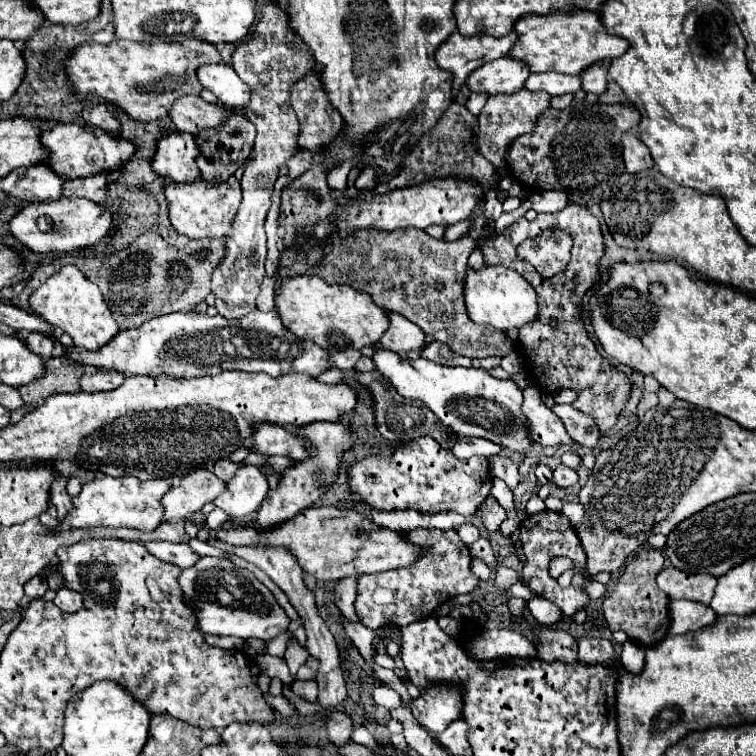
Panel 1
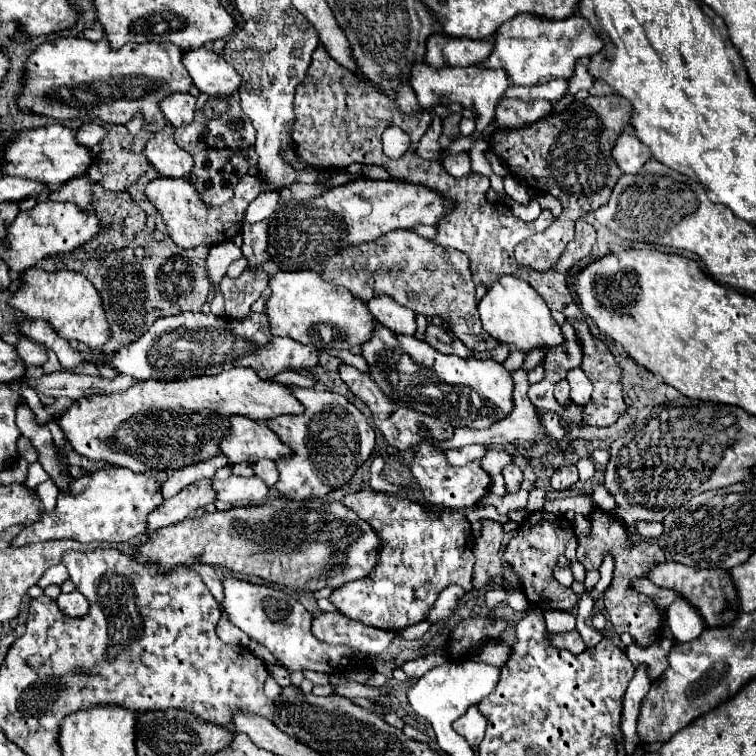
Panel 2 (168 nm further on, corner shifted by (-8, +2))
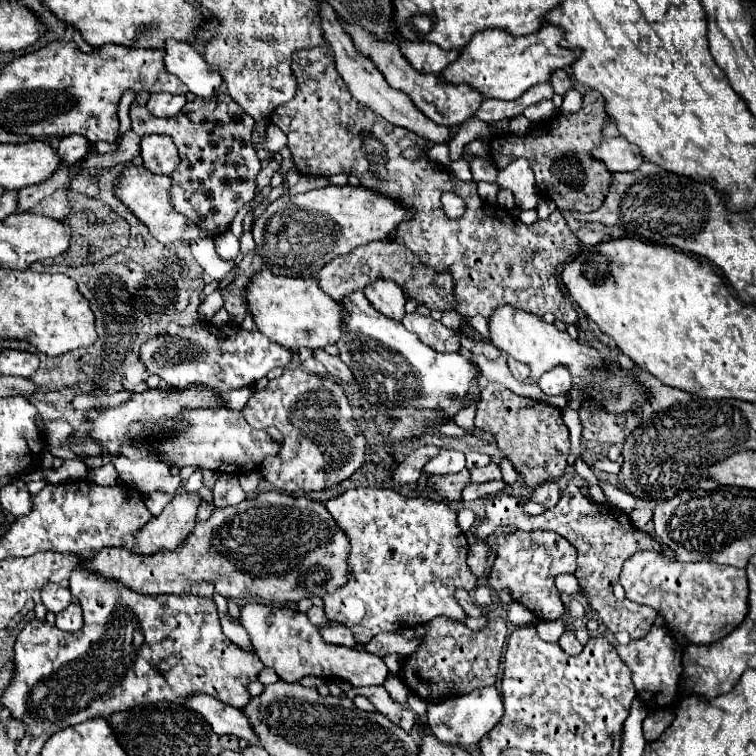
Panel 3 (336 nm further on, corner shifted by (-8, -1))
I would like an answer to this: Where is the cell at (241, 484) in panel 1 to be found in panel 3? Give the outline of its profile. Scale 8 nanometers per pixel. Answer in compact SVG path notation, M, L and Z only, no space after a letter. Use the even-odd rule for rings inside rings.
M196 469L184 483L184 491L198 491L204 487L204 481L202 481L202 469Z

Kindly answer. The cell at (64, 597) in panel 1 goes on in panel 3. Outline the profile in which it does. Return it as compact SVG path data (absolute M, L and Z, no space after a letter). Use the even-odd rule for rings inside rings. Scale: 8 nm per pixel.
M72 603L68 605L66 609L62 609L58 615L56 615L56 627L60 627L62 631L66 633L74 633L82 627L82 607Z

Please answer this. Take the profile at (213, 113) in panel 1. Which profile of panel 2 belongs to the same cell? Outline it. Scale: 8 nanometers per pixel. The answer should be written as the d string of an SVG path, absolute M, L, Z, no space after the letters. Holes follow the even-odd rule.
M170 94L160 102L160 110L166 116L166 120L174 126L182 126L194 120L194 102L190 94Z

